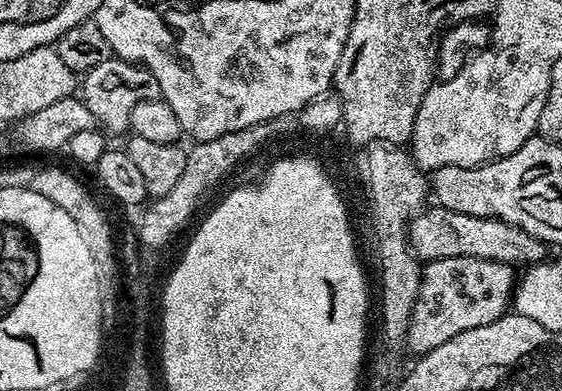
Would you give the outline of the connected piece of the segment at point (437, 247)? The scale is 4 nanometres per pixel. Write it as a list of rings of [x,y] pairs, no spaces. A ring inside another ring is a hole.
[[[440,206],[426,207],[409,221],[409,247],[418,261],[428,262],[439,258],[457,258],[471,256],[498,260],[514,266],[532,266],[546,259],[546,245],[531,234],[519,230],[495,218],[479,218],[471,214],[459,214],[459,210],[447,210]],[[429,208],[429,209],[428,209]]]

